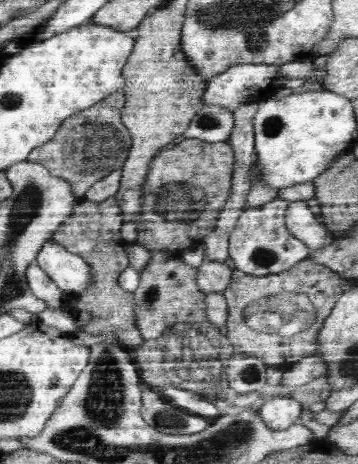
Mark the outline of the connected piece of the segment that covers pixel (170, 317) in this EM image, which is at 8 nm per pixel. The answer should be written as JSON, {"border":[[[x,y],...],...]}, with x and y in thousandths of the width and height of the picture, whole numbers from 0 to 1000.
{"border":[[[413,537],[419,563],[391,586],[391,610],[366,634],[377,642],[374,688],[399,733],[444,728],[483,698],[561,694],[573,700],[578,685],[575,634],[547,610],[550,580],[528,573],[506,552],[464,539]]]}

